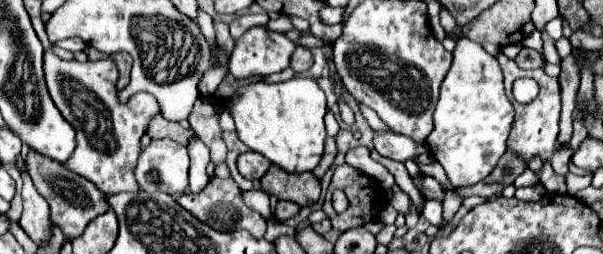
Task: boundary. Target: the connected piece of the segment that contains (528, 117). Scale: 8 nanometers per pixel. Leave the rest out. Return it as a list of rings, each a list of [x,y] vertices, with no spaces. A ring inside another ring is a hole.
[[[499,54],[497,60],[499,60],[501,70],[503,70],[503,76],[505,76],[505,92],[507,92],[507,98],[511,100],[511,104],[515,108],[515,124],[513,124],[513,132],[509,136],[509,148],[513,148],[523,160],[529,160],[529,158],[533,158],[537,154],[543,160],[551,158],[553,152],[555,152],[555,140],[557,140],[557,134],[559,134],[559,114],[561,114],[561,88],[559,88],[559,80],[545,74],[545,59],[543,60],[543,66],[537,68],[537,70],[521,70],[515,64],[515,60],[507,58],[505,54]],[[521,76],[533,78],[539,84],[539,96],[531,104],[519,104],[513,98],[513,94],[511,94],[513,82],[517,78],[521,78]]]

